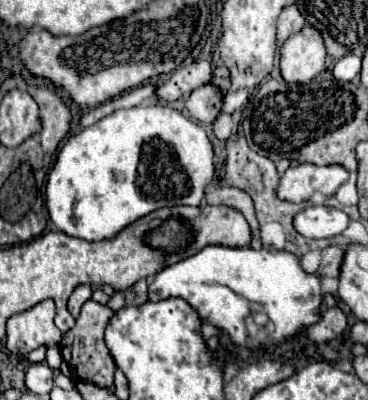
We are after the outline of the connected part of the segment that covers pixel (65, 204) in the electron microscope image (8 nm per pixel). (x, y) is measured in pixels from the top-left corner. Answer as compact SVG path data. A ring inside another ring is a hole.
M159 104L115 110L97 124L71 136L47 178L45 204L51 222L59 232L83 240L113 238L121 228L163 206L201 206L205 190L215 176L213 146L205 130L179 110Z

